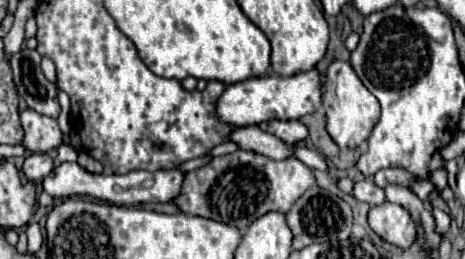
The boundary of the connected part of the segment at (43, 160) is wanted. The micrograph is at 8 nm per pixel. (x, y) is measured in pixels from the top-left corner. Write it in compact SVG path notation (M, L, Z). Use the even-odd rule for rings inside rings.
M33 153L25 159L23 163L23 173L27 175L29 181L41 181L53 171L55 163L47 153Z

